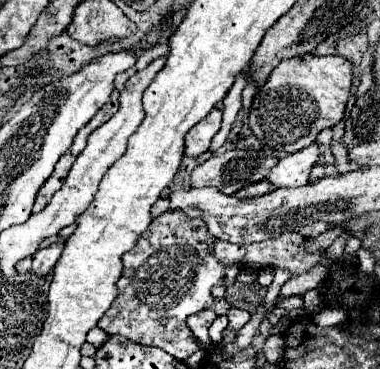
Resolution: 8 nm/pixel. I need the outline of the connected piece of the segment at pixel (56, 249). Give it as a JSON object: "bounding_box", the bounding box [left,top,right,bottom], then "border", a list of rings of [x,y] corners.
{"bounding_box":[32,241,64,275],"border":[[[58,241],[58,243],[52,243],[44,249],[38,249],[34,253],[34,263],[32,263],[32,271],[36,271],[38,275],[46,275],[48,271],[52,271],[52,267],[56,265],[60,253],[64,249],[64,243]]]}

